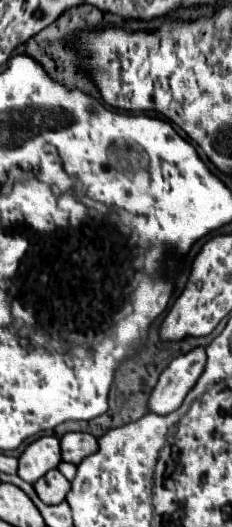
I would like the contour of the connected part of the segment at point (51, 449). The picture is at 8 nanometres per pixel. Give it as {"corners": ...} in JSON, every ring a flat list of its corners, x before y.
{"corners":[[54,436,34,440,18,458,18,476,34,484,44,472,60,464,60,442]]}

